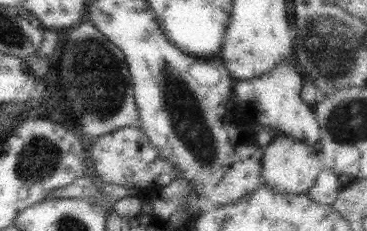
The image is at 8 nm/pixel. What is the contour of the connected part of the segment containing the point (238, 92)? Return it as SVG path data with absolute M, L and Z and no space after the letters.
M287 61L274 66L268 73L250 79L238 79L233 90L239 104L245 104L247 110L255 110L253 116L257 122L269 126L274 133L295 138L301 144L311 146L319 154L320 127L313 105L302 101L300 94L305 78L296 69L296 64Z

